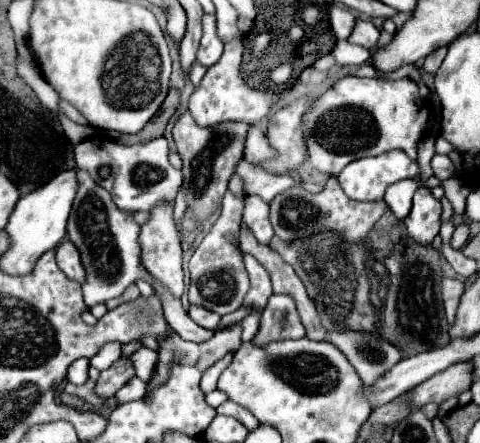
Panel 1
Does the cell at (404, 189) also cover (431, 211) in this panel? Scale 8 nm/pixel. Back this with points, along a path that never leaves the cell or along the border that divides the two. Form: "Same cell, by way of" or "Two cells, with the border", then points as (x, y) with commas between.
Two cells, with the border (404, 221), (405, 218), (409, 215), (409, 212), (411, 211), (412, 199), (414, 198), (415, 192), (419, 188), (424, 187)

